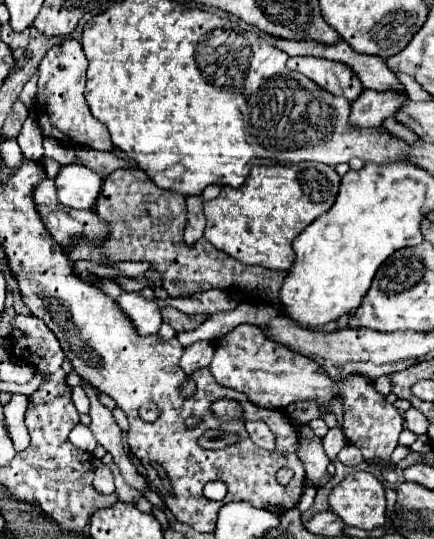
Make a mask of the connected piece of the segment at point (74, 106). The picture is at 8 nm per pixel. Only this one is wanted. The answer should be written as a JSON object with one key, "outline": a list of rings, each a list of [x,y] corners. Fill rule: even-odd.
{"outline":[[[65,39],[45,55],[45,59],[39,65],[39,89],[35,95],[35,113],[39,131],[43,137],[61,141],[65,145],[89,147],[97,151],[113,151],[107,127],[91,115],[89,105],[83,97],[85,71],[87,71],[87,57],[83,53],[83,47],[75,39]]]}

